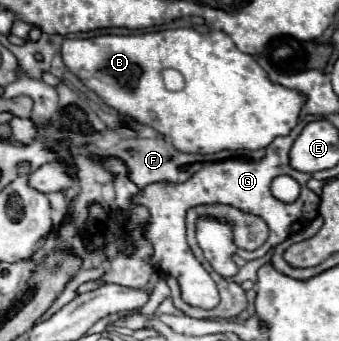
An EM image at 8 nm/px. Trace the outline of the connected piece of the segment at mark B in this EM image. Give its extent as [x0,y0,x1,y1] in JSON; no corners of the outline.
[62,27,304,153]

